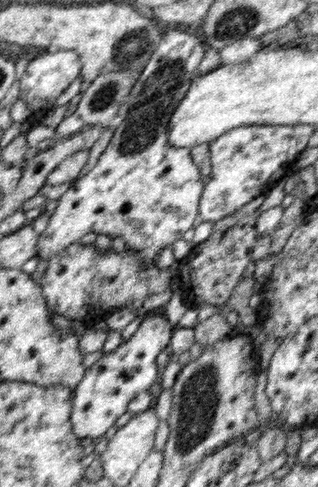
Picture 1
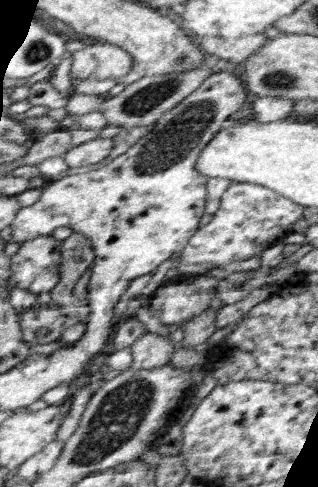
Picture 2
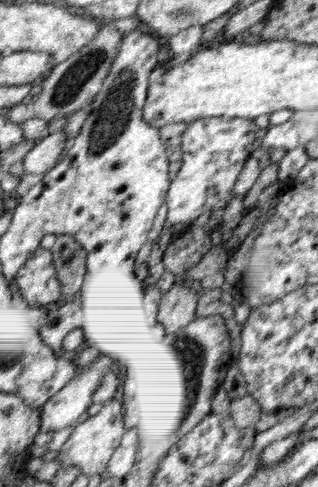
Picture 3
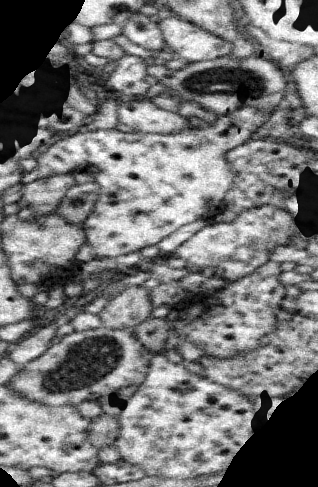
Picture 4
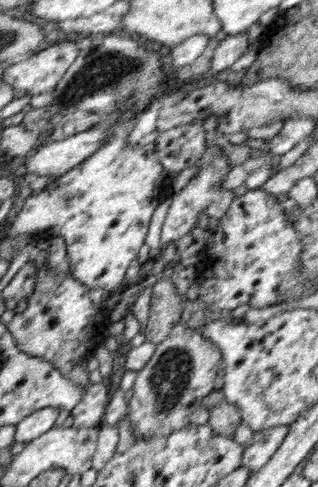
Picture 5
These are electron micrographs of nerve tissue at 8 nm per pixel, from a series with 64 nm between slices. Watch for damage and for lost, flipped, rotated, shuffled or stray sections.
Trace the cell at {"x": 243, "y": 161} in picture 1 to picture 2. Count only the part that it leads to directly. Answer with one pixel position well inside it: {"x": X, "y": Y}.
{"x": 251, "y": 218}

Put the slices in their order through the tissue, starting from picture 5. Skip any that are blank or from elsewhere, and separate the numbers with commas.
5, 4, 3, 2, 1

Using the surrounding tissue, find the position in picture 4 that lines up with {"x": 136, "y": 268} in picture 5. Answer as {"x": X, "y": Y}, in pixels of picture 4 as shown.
{"x": 137, "y": 254}

